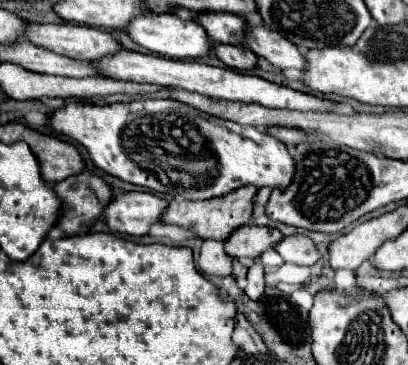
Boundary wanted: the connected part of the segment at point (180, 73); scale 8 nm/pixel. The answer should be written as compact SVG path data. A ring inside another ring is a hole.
M121 50L119 56L107 56L105 60L99 60L101 68L109 72L111 78L119 80L131 80L131 82L149 82L157 86L175 86L187 92L197 92L207 98L215 100L229 100L229 102L243 102L243 104L261 104L265 108L275 108L275 110L299 110L299 112L337 112L339 102L327 100L323 96L315 94L305 94L299 90L291 90L281 84L273 84L269 80L263 80L253 74L243 74L235 72L231 68L215 68L209 64L201 64L195 60L173 60L173 58L163 58L163 56L153 56L153 54L139 54L139 52L129 52Z

